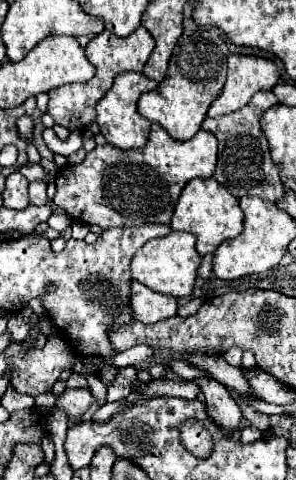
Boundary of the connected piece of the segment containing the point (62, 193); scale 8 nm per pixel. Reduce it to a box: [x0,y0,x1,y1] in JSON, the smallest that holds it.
[54,124,218,230]

